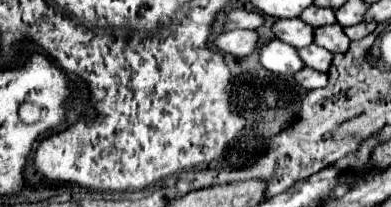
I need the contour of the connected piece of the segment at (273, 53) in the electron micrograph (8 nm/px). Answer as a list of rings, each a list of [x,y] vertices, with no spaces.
[[[271,40],[267,46],[263,46],[259,52],[259,62],[271,72],[287,76],[293,76],[305,68],[303,60],[297,56],[297,50],[289,44],[283,44],[281,40]]]

